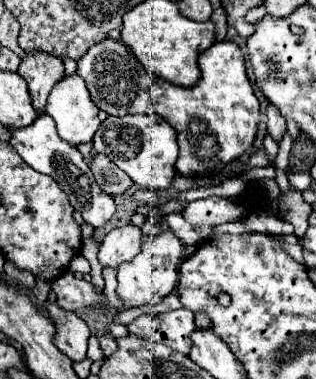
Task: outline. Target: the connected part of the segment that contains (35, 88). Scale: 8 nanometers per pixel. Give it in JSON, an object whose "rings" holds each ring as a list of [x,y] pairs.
{"rings":[[[32,51],[32,53],[26,53],[26,57],[22,59],[18,73],[28,83],[28,89],[32,95],[32,105],[36,107],[36,111],[42,113],[46,107],[48,93],[64,77],[64,65],[54,55],[48,55],[42,51]]]}

